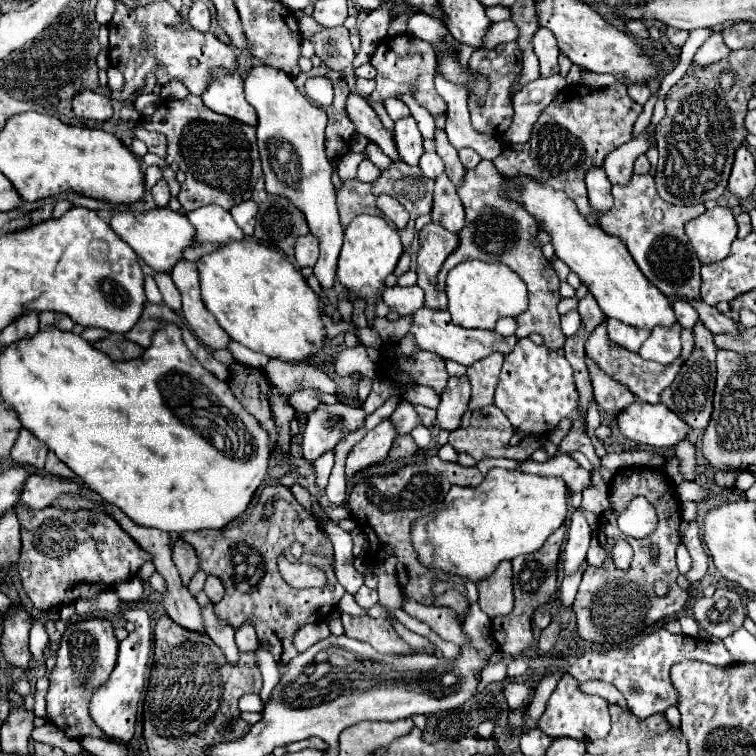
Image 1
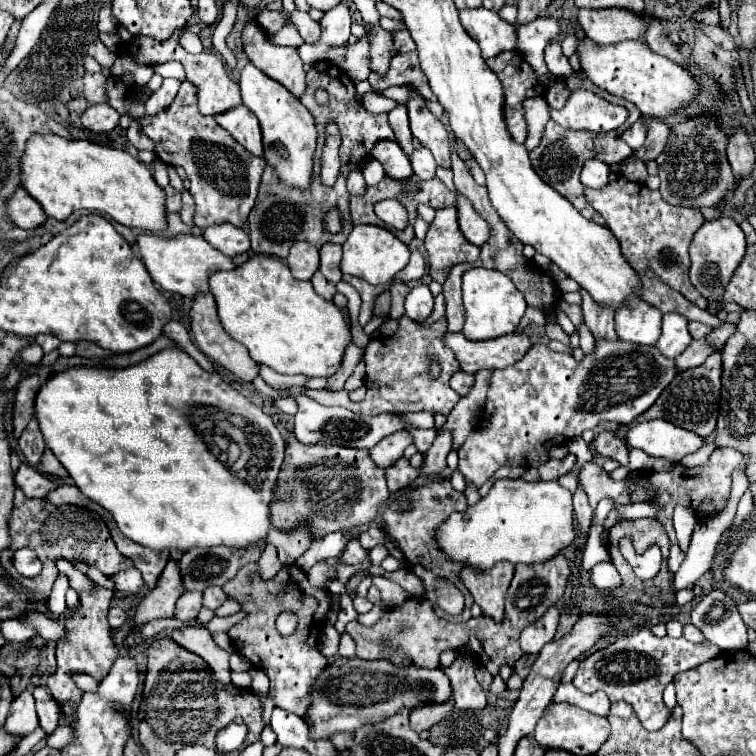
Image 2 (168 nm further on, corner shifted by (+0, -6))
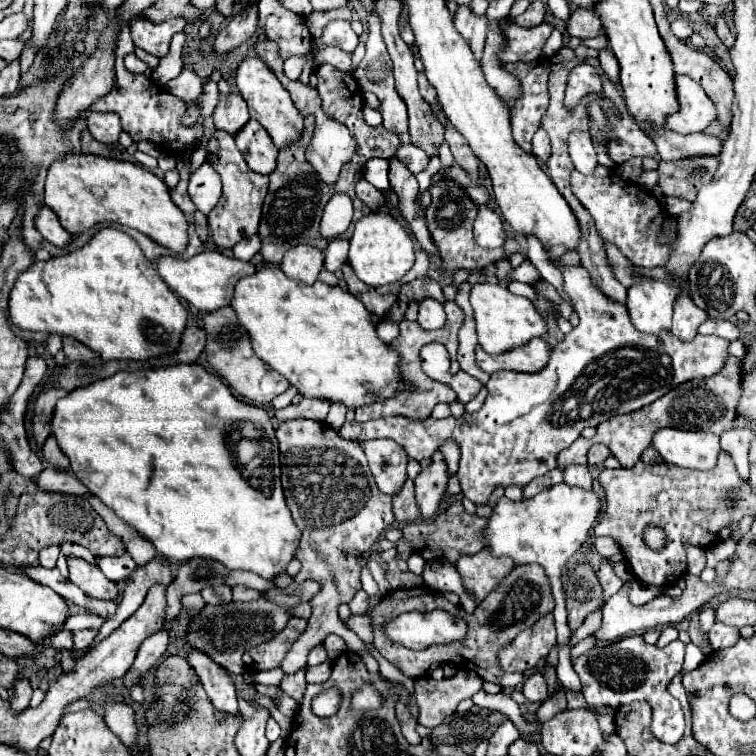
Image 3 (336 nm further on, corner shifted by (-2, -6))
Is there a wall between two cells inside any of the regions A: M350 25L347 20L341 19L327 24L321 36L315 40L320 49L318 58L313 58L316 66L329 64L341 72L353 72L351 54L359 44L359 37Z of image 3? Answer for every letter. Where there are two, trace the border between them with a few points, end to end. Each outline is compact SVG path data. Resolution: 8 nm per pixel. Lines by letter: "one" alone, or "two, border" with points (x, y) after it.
A: two, border (318, 44), (334, 45), (351, 53)

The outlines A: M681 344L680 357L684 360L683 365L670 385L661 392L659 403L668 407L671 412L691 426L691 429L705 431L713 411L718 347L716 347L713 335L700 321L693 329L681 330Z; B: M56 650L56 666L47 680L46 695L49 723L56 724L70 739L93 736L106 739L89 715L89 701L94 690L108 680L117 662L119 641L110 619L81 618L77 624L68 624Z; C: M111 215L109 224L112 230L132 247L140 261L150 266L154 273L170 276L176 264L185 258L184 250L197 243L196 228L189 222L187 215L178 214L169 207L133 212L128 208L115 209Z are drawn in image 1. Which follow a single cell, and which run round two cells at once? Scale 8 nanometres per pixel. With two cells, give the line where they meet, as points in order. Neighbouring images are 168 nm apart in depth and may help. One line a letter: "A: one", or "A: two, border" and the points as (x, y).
A: two, border (693, 329), (693, 348), (684, 360)
B: one
C: one

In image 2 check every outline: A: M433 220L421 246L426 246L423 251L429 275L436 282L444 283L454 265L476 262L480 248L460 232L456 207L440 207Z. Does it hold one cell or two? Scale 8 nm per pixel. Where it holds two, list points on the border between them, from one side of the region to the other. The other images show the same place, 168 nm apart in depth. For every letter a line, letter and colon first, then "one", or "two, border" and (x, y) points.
A: one

